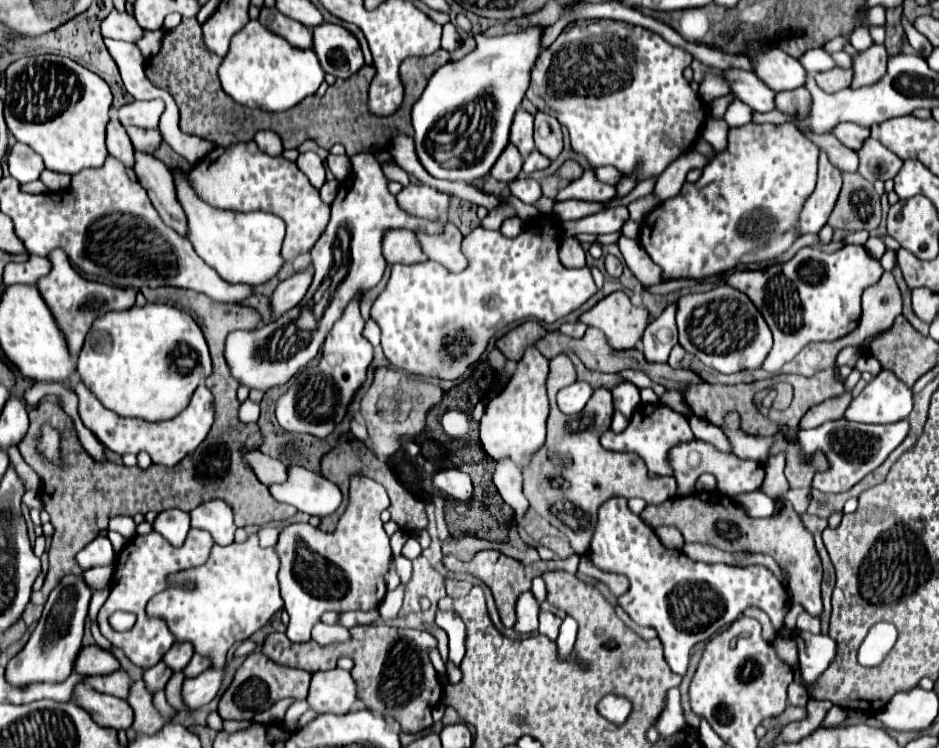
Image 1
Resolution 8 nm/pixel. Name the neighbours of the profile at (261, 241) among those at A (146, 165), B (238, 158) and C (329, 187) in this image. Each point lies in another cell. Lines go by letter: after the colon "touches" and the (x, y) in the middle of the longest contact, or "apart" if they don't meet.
A: touches (180, 204)
B: touches (241, 212)
C: apart

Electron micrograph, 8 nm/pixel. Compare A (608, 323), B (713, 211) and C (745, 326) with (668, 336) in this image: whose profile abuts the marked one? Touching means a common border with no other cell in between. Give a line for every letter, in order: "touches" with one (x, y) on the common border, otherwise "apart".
A: touches (643, 332)
B: apart
C: touches (676, 324)

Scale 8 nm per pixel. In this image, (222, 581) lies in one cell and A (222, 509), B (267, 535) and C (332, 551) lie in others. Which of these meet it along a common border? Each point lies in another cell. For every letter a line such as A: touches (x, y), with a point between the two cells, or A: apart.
A: touches (224, 545)
B: touches (259, 541)
C: touches (277, 577)

